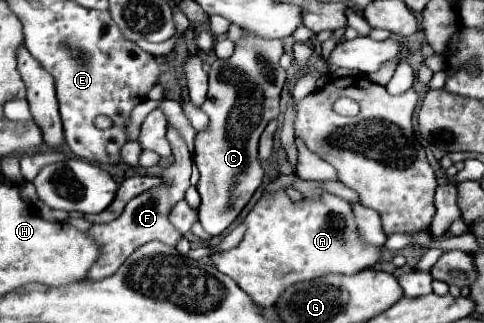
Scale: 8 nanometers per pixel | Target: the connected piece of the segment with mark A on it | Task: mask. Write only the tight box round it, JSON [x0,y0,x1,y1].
[212,190,380,307]

